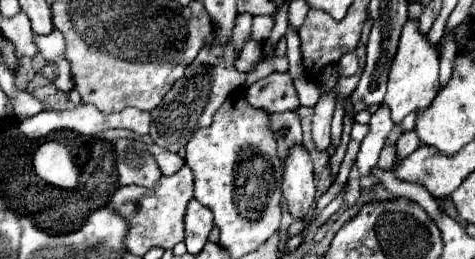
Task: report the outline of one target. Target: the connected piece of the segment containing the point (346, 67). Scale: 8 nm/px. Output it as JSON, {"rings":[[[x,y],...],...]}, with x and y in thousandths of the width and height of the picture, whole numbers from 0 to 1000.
{"rings":[[[737,201],[728,216],[720,216],[720,232],[712,239],[712,286],[716,293],[741,293],[754,270],[754,224],[749,201]]]}

